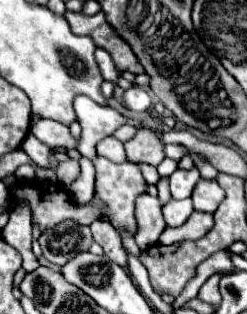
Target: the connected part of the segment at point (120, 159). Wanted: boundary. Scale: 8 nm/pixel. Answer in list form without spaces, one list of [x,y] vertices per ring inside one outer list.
[[[105,137],[103,141],[97,143],[97,153],[101,157],[107,157],[109,161],[113,163],[125,163],[125,149],[123,149],[123,143],[117,141],[115,137]]]

